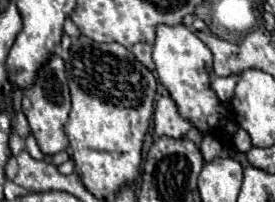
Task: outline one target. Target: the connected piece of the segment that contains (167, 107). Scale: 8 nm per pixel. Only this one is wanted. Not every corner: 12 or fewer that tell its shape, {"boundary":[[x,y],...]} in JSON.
{"boundary":[[168,94],[156,102],[154,138],[182,138],[190,124]]}

